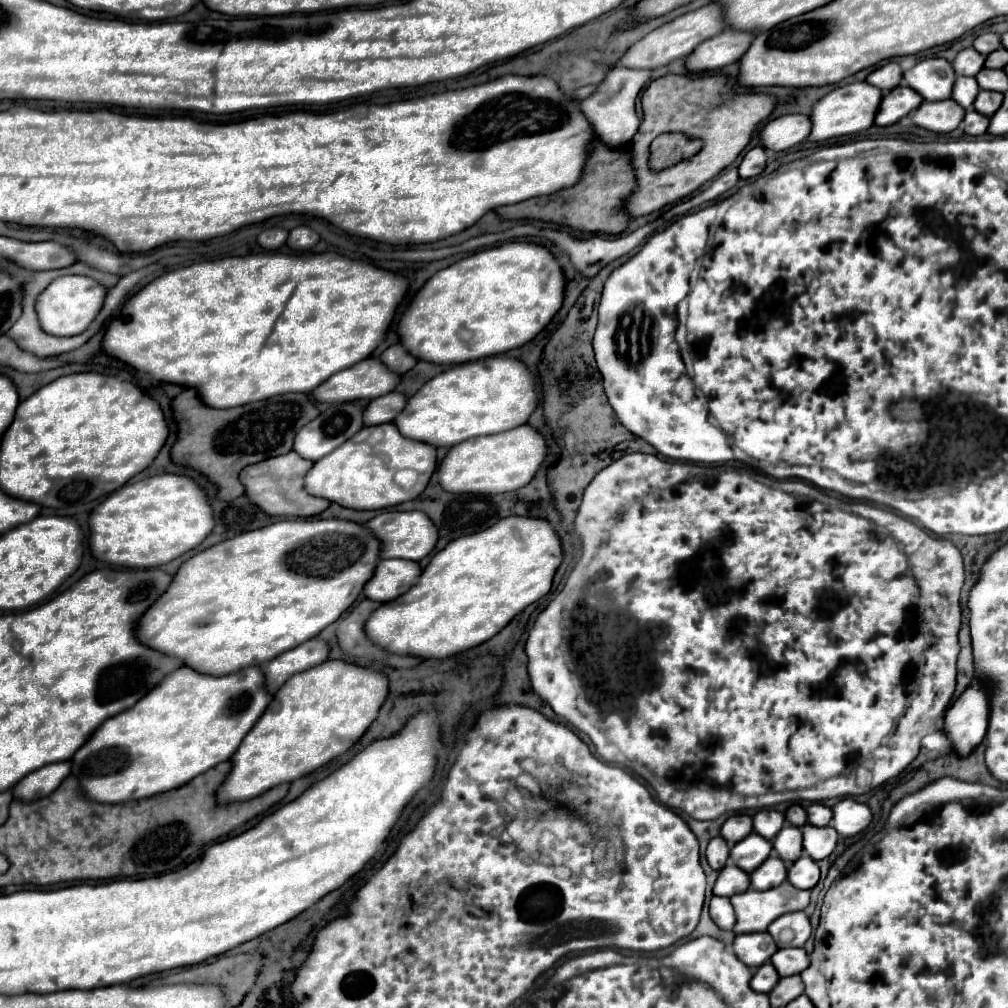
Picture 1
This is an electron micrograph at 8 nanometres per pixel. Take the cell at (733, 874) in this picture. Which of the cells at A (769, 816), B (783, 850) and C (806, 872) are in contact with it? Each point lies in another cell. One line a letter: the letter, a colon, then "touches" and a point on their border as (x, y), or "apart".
A: apart
B: apart
C: apart

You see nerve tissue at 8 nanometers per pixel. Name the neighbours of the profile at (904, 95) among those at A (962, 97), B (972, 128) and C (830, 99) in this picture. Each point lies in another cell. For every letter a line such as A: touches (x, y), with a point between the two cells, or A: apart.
A: apart
B: apart
C: touches (877, 108)

